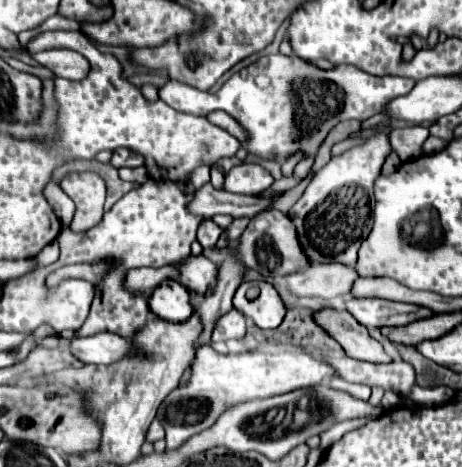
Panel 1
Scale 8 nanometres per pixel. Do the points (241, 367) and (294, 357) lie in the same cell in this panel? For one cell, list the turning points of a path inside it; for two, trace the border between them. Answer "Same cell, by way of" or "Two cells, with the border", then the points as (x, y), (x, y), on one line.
Same cell, by way of (264, 379)

